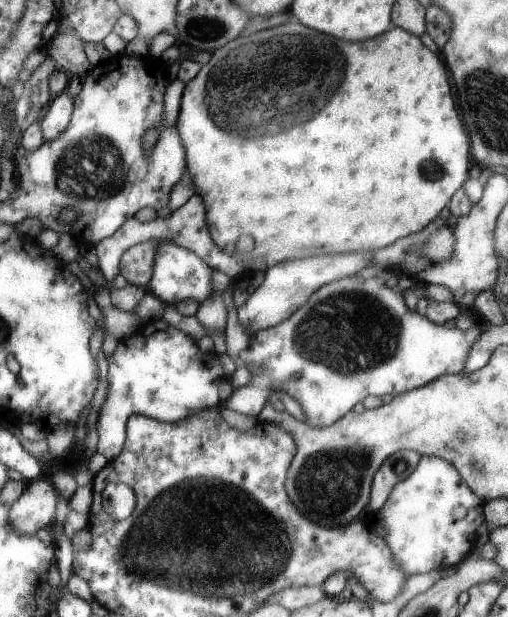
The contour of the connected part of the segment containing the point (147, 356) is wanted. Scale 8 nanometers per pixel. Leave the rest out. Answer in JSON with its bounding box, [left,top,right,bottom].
[97,319,227,461]

